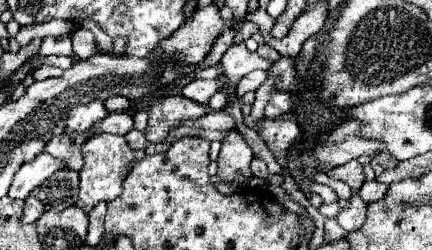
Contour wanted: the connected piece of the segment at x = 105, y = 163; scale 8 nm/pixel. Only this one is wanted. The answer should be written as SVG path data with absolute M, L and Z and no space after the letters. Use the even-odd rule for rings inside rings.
M100 133L82 145L82 155L84 167L80 171L80 197L76 205L84 209L84 213L88 213L98 201L112 201L122 193L122 167L126 167L134 159L134 151L128 147L124 137Z

